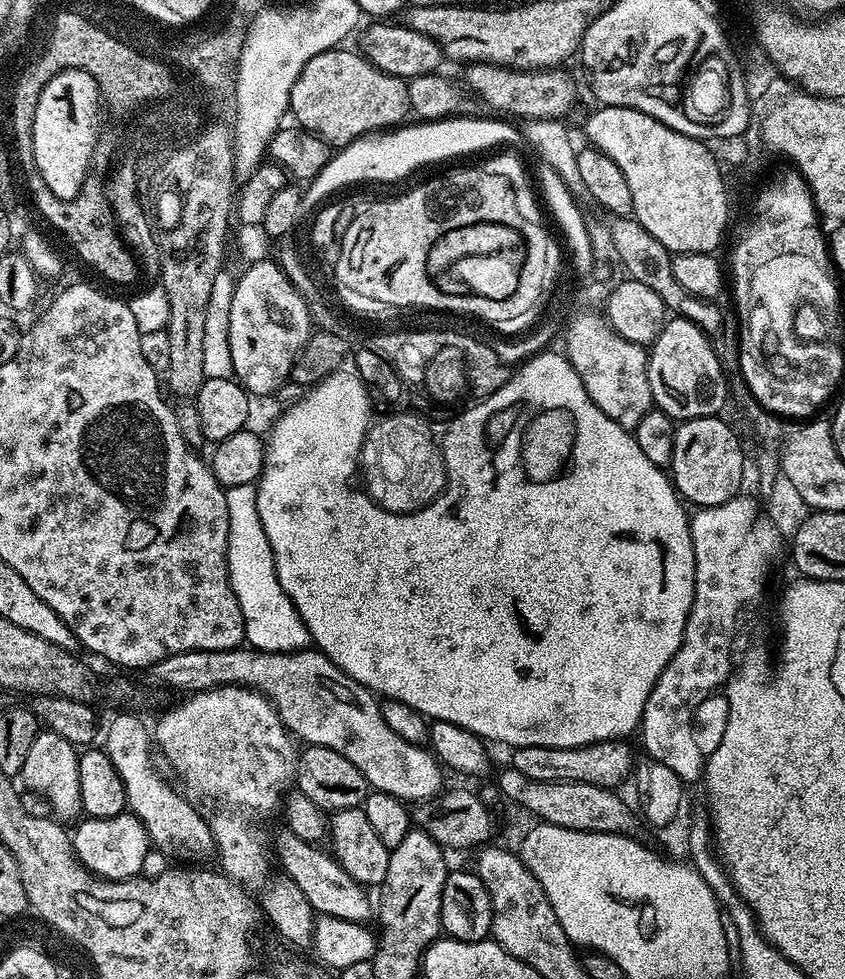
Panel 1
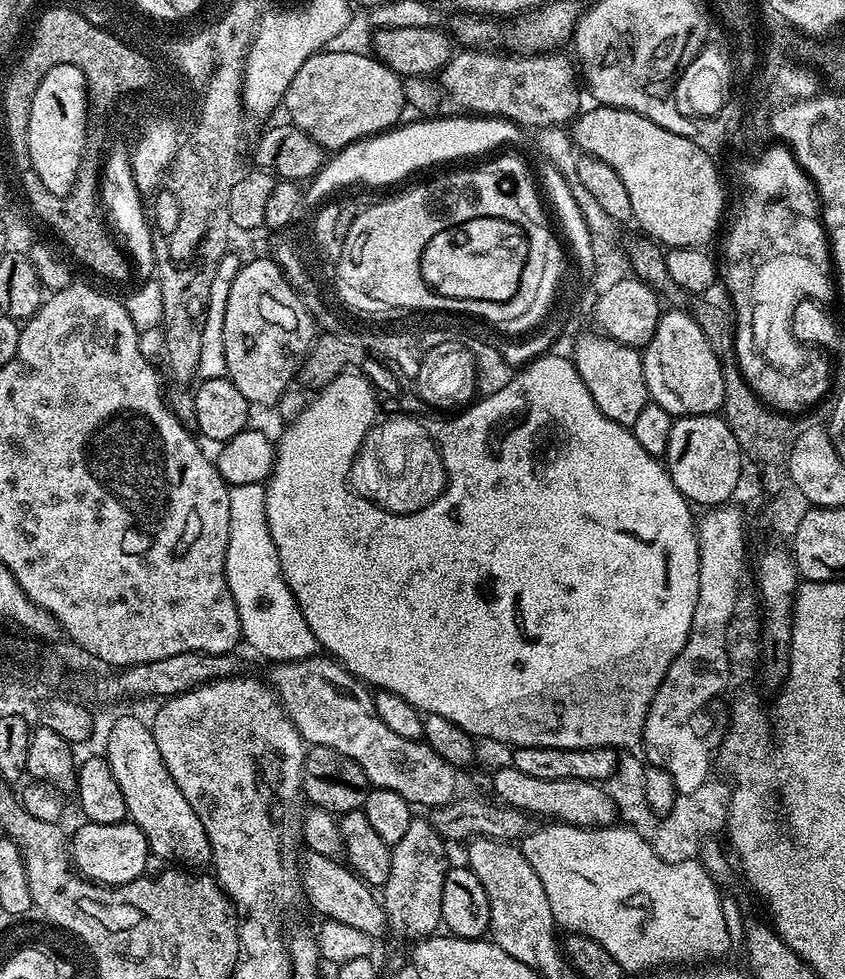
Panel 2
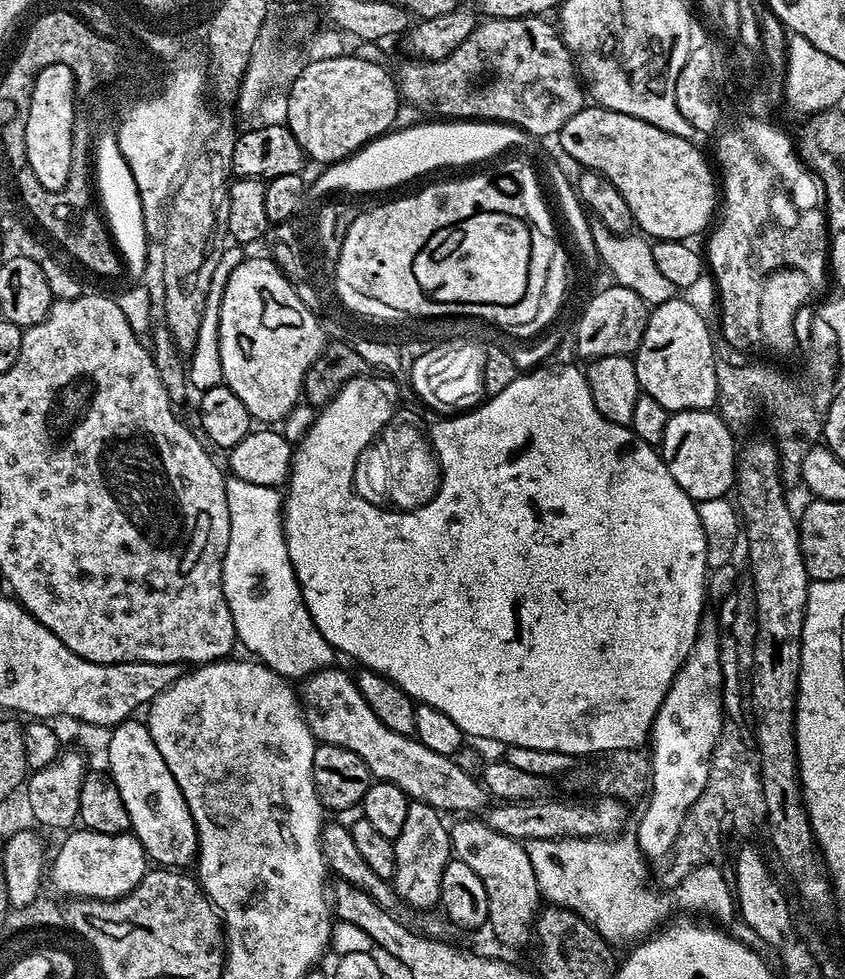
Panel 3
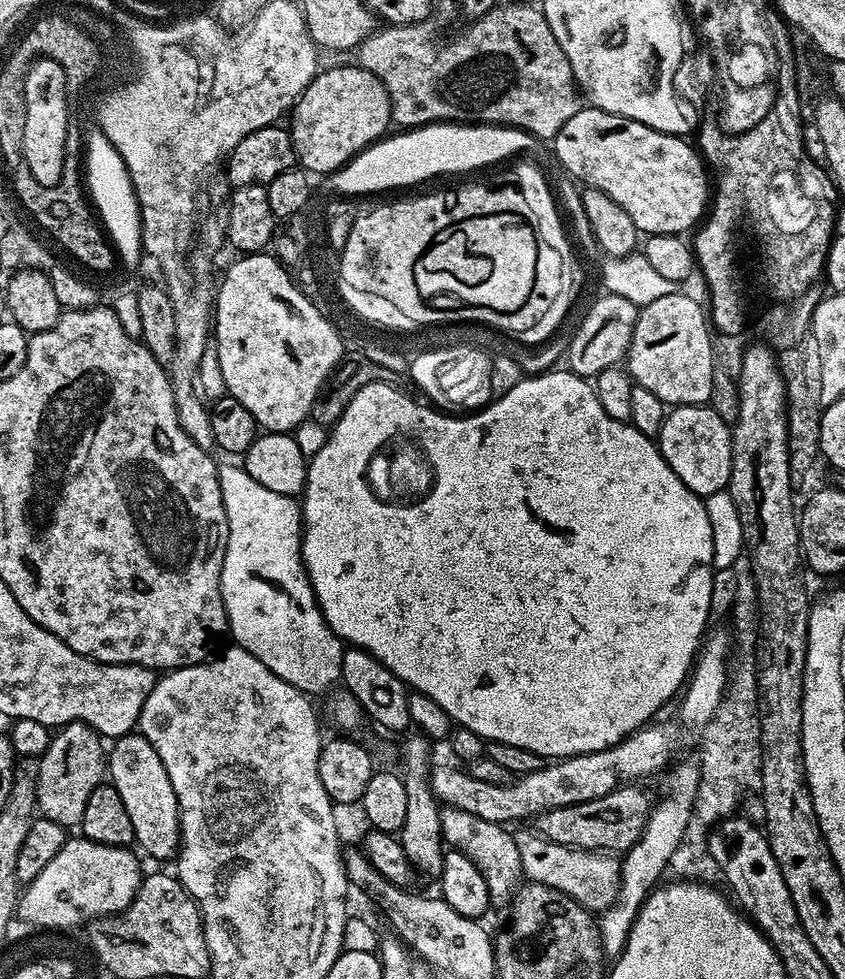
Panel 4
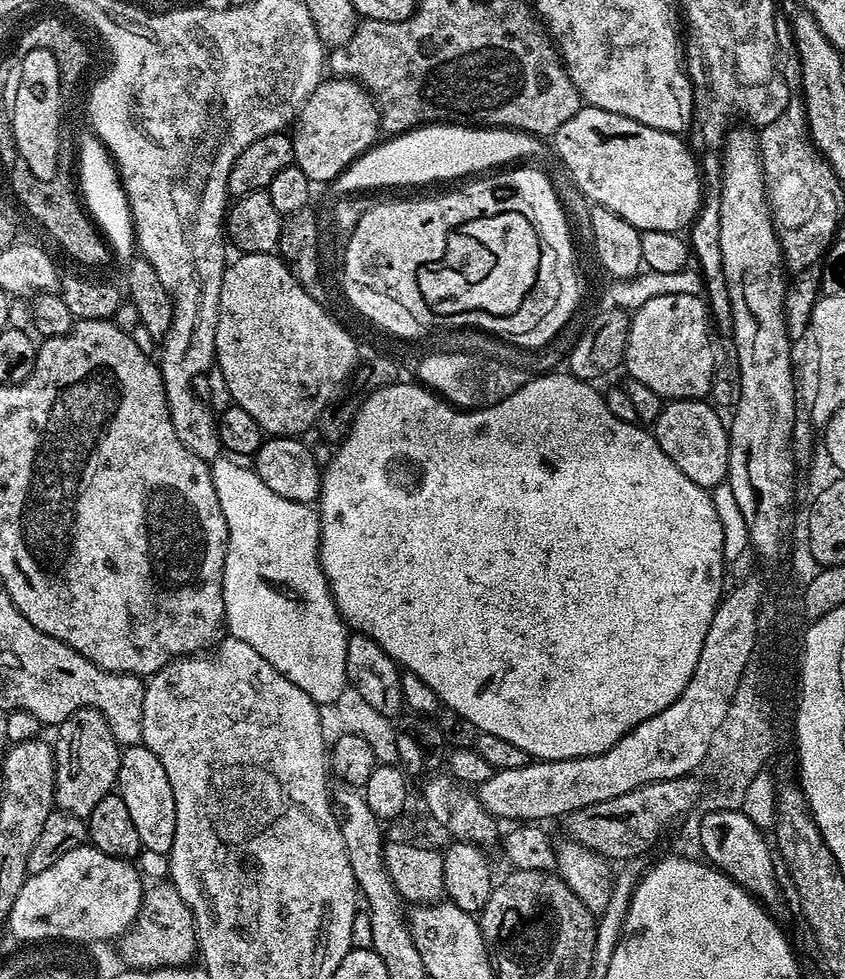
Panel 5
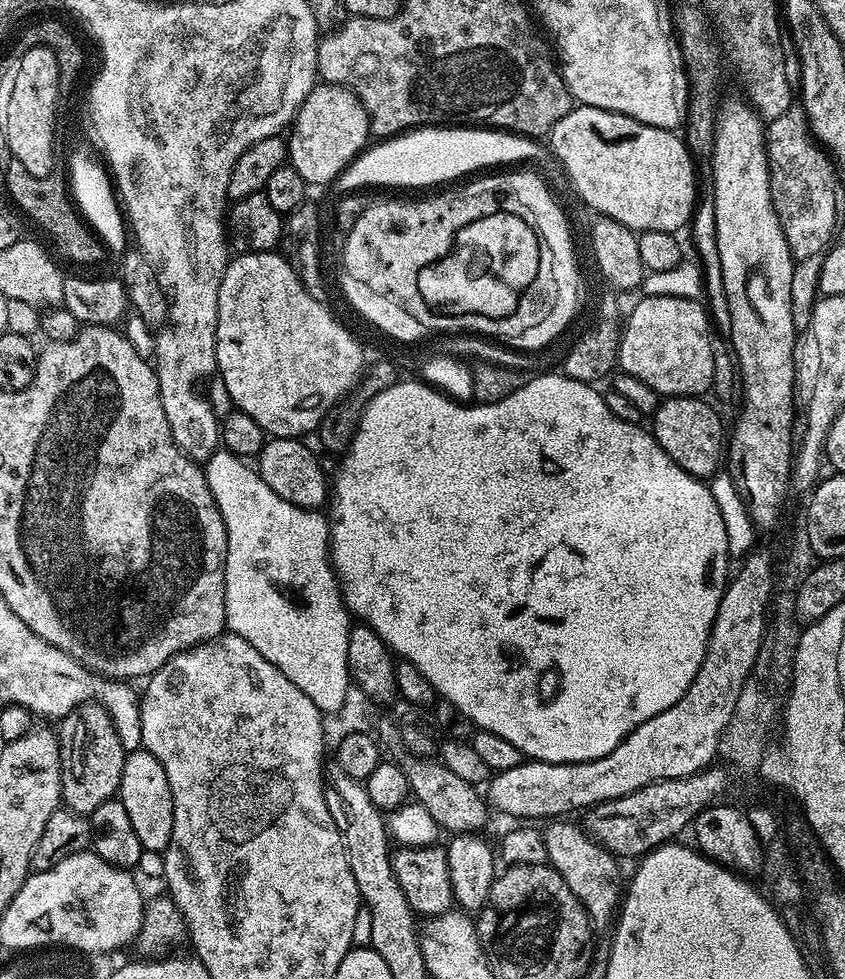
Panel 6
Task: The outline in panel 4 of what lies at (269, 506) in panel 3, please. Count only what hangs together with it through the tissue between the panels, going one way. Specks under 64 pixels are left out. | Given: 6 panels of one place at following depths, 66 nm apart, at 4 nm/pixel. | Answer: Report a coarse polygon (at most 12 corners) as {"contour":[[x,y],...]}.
{"contour":[[219,474],[228,632],[305,694],[346,645],[300,556],[301,505]]}

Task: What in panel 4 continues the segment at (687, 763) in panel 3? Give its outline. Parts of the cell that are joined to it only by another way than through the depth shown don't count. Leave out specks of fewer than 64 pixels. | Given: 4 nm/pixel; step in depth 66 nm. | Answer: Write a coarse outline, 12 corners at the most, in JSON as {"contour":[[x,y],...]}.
{"contour":[[700,765],[667,769],[616,902],[599,913],[605,957],[622,954],[644,899],[691,821]]}

